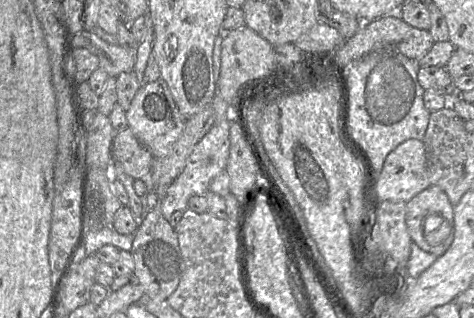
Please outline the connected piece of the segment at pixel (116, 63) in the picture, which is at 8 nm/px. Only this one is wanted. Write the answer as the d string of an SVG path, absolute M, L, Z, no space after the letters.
M86 30L71 35L71 47L85 48L94 53L99 59L99 68L104 69L110 77L117 77L122 72L134 71L137 61L134 49L109 44Z

